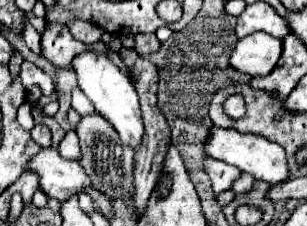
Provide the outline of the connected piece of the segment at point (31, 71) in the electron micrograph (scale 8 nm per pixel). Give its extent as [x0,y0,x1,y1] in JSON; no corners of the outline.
[20,60,55,97]

